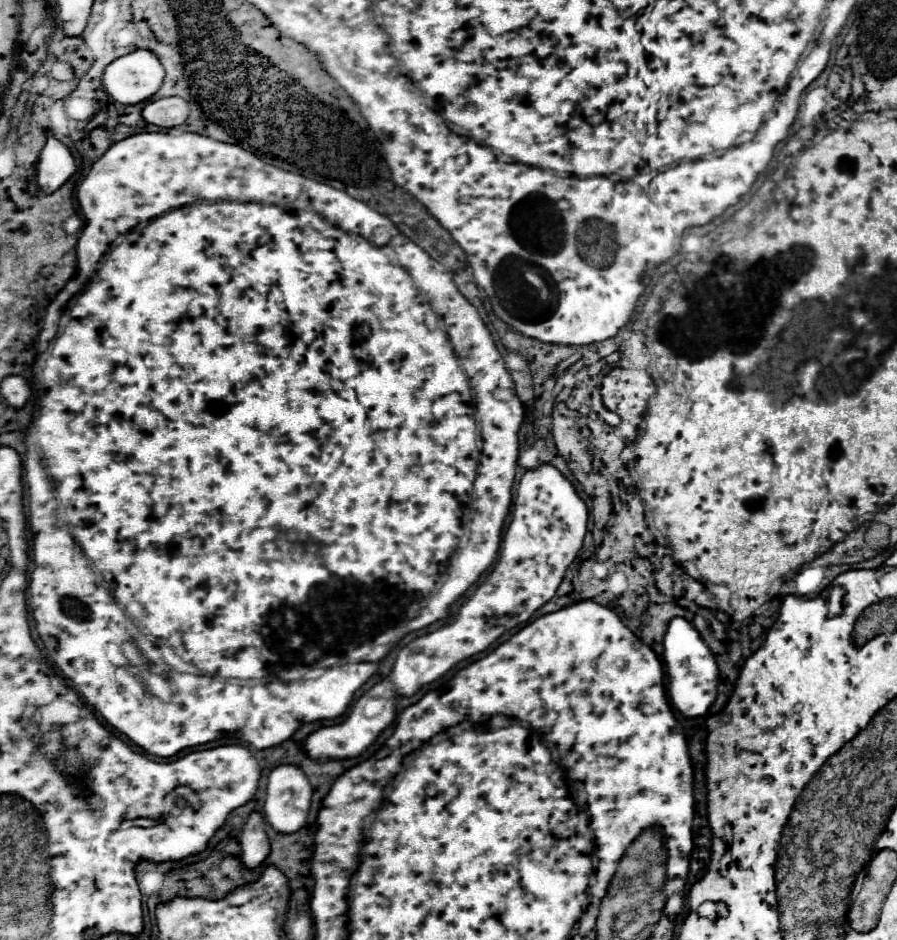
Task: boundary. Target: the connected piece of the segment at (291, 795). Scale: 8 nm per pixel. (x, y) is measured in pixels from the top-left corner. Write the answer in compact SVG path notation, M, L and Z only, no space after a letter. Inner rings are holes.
M279 765L267 777L267 797L263 807L265 821L279 833L295 833L305 825L311 807L311 783L297 765Z

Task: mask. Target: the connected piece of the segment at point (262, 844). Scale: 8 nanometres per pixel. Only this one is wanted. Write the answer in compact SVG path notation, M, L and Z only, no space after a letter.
M251 813L241 833L241 863L245 869L257 869L271 853L265 823L259 813Z

